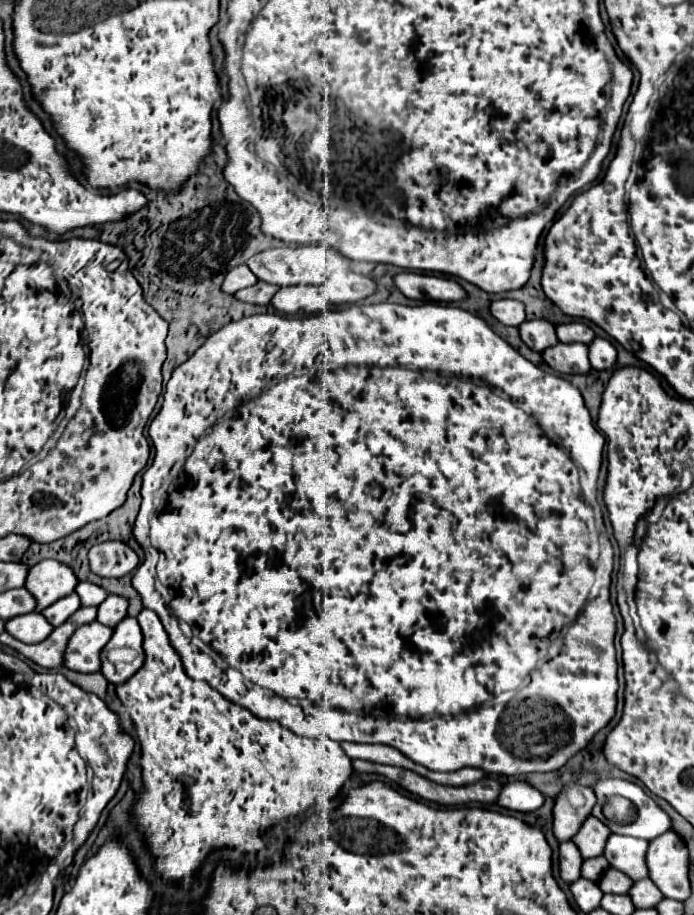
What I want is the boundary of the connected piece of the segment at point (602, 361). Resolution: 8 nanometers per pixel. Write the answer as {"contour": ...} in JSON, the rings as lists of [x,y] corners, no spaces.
{"contour":[[[596,337],[590,343],[590,365],[592,369],[610,369],[616,363],[616,349],[608,339]]]}

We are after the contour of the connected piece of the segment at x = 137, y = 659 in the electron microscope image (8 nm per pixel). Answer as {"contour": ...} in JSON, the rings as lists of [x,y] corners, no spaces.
{"contour":[[[136,617],[122,619],[102,651],[102,675],[112,683],[126,683],[142,665],[142,631]]]}

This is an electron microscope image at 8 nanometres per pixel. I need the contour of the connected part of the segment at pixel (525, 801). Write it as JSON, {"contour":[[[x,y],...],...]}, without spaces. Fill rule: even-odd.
{"contour":[[[512,781],[502,787],[498,805],[512,811],[536,811],[544,805],[546,797],[528,781]]]}

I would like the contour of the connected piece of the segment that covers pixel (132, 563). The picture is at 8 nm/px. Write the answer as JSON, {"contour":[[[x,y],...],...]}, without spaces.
{"contour":[[[104,541],[90,549],[90,569],[100,577],[124,577],[132,573],[140,557],[124,541]]]}

